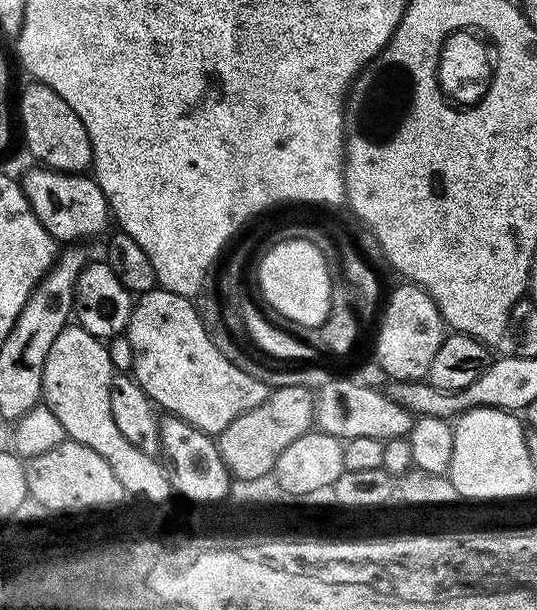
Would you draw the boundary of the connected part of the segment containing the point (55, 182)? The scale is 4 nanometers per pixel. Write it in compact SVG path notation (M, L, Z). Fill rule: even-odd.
M48 168L33 169L37 170L27 171L19 185L39 224L47 228L52 238L61 244L77 244L85 240L81 238L93 238L96 234L106 233L105 225L111 222L109 202L103 196L96 178L84 173L63 174Z

